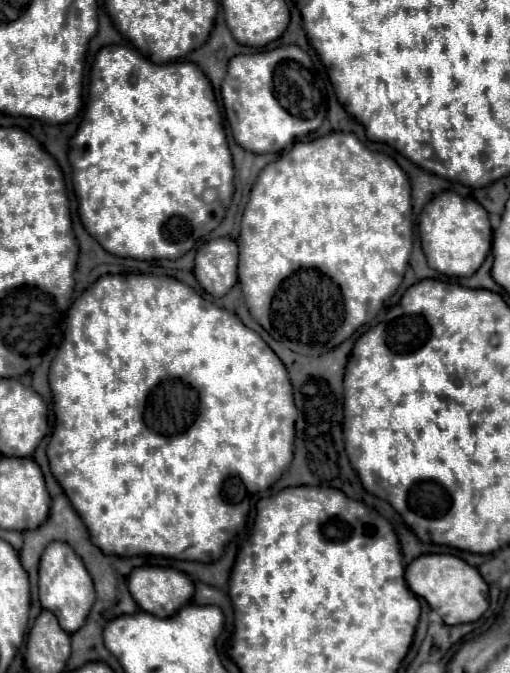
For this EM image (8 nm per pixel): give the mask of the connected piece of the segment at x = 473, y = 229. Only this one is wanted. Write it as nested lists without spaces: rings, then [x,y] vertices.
[[[443,191],[423,207],[419,215],[419,235],[429,267],[453,277],[473,275],[491,249],[491,225],[487,211],[475,199],[461,197],[455,191]]]

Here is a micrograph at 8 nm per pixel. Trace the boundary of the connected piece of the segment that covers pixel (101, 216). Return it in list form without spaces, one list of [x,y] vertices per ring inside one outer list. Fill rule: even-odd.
[[[107,45],[103,47],[95,63],[91,67],[91,83],[89,83],[89,103],[85,117],[73,137],[73,153],[69,153],[69,163],[73,169],[73,185],[79,199],[79,219],[83,227],[99,241],[99,245],[115,255],[121,257],[133,257],[133,259],[179,259],[189,249],[195,247],[195,243],[211,233],[223,219],[233,193],[233,163],[231,153],[225,141],[225,131],[221,123],[221,113],[215,103],[213,87],[205,73],[199,69],[199,65],[191,61],[173,61],[165,65],[155,65],[149,59],[141,57],[135,47],[129,45]]]

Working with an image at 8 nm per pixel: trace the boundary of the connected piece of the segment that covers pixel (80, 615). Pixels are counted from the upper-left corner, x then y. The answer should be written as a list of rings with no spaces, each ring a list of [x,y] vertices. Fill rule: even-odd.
[[[51,541],[45,547],[39,561],[39,601],[43,609],[55,611],[59,625],[67,633],[75,633],[85,623],[85,617],[95,601],[95,591],[89,571],[69,543]]]

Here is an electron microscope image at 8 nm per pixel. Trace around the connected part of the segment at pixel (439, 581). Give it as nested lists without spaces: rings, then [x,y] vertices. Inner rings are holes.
[[[421,555],[413,559],[405,569],[405,581],[409,589],[423,597],[433,611],[437,611],[447,625],[461,625],[477,621],[489,607],[489,587],[479,575],[479,571],[471,565],[467,565],[463,559],[455,555]]]

